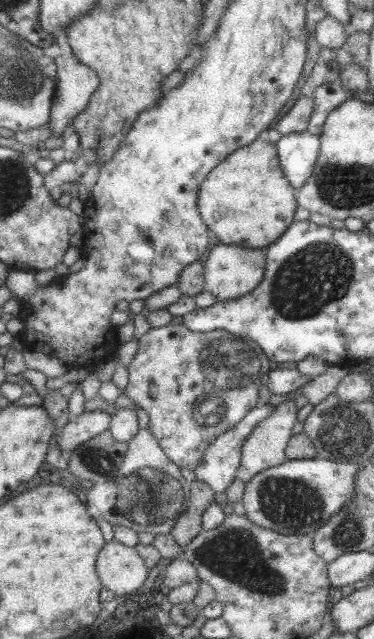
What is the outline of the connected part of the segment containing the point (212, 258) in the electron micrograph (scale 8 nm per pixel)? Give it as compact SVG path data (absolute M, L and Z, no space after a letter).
M219 243L208 249L203 258L205 290L222 302L248 294L262 280L264 271L265 253L261 249Z

